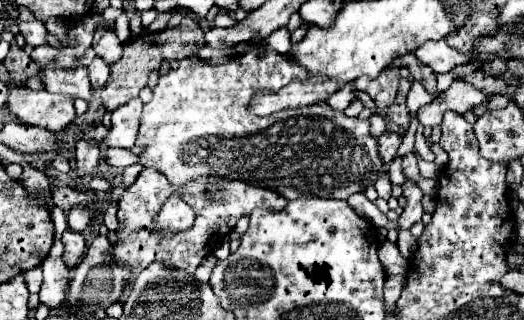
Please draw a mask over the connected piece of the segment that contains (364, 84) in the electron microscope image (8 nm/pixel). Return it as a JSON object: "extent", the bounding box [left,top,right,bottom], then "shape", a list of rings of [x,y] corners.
{"extent":[355,66,401,106],"shape":[[[389,66],[377,78],[367,78],[367,76],[357,78],[355,86],[357,86],[357,90],[367,92],[375,102],[391,106],[393,100],[395,100],[395,92],[397,92],[399,80],[401,80],[399,68],[397,66]]]}

